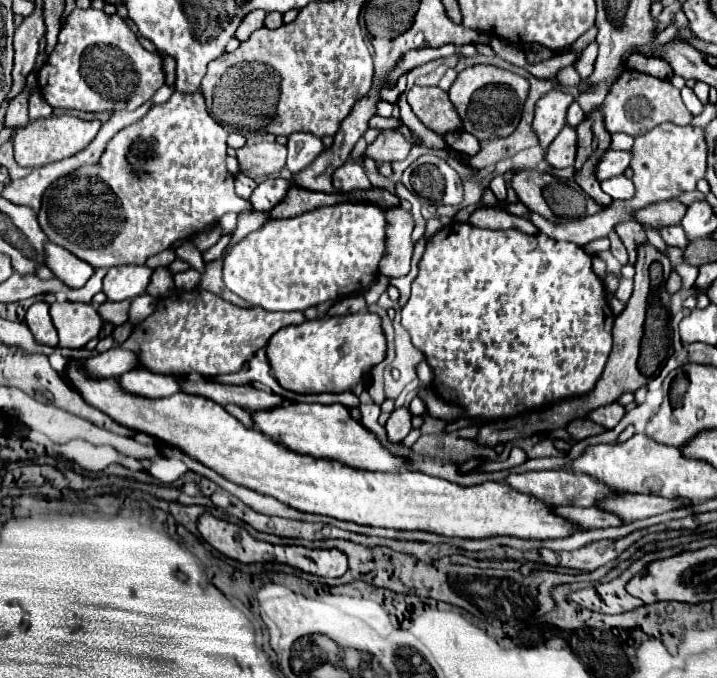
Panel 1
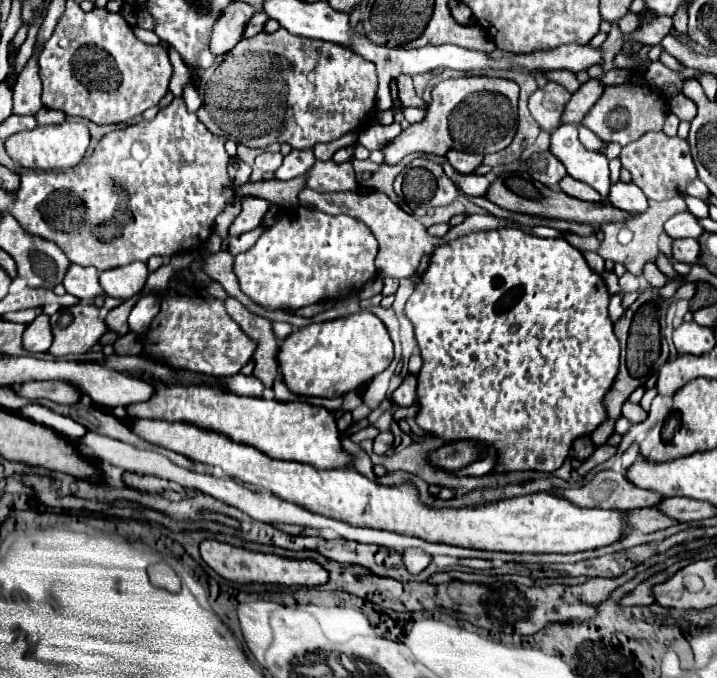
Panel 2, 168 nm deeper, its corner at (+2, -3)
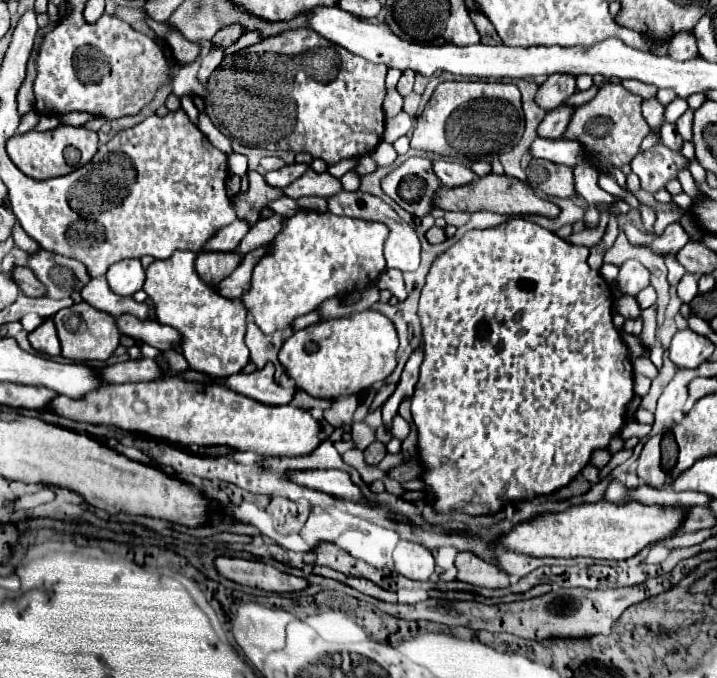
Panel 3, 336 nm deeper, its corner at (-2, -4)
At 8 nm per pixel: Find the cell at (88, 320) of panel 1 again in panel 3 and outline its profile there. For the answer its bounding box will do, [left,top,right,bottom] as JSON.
[54,301,120,361]

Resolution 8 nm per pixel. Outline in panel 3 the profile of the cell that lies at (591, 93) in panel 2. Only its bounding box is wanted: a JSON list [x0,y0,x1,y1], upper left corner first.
[538,105,574,139]

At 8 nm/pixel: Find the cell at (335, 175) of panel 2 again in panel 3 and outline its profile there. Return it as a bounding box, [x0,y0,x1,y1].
[284,169,342,199]

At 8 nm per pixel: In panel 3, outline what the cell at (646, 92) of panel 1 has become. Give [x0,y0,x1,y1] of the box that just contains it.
[562,83,650,175]

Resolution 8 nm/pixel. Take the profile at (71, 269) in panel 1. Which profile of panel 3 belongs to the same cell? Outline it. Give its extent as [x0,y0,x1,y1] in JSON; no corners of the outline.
[80,277,148,319]

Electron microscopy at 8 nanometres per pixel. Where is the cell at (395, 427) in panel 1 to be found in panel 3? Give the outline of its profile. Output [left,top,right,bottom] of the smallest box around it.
[364,443,386,465]

